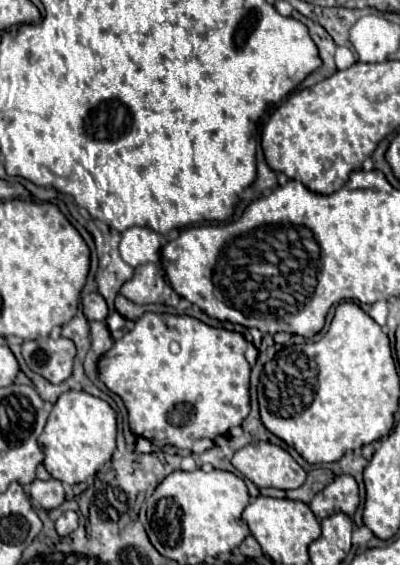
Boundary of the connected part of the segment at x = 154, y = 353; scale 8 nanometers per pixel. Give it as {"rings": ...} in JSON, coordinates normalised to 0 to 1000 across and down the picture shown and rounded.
{"rings":[[[363,554],[338,568],[338,579],[288,604],[278,621],[248,635],[248,671],[308,706],[338,770],[373,777],[393,791],[423,784],[448,795],[478,795],[493,777],[563,770],[623,735],[628,646],[613,635],[613,614],[618,604],[603,589],[523,579],[488,561]]]}

